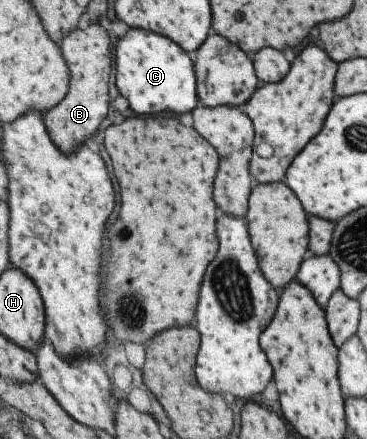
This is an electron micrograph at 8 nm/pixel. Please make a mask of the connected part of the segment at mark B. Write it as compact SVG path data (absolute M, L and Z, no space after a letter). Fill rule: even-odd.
M91 23L86 29L74 29L59 44L62 56L70 71L69 89L66 96L50 111L43 113L43 121L52 142L62 153L72 153L82 143L92 144L91 137L110 111L108 81L112 73L108 31Z

